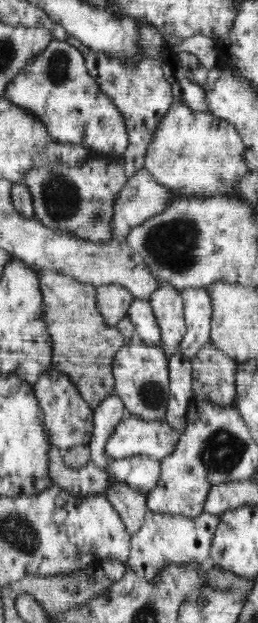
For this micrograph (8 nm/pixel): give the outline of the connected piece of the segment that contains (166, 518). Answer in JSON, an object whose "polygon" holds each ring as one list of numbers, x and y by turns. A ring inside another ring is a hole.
{"polygon":[[149,510,142,527,130,537,130,553,124,562,127,569,153,584,159,571,170,562,180,566,200,562,200,566,207,567,210,564,210,548,219,517,220,515,212,515,204,510,194,519]]}

